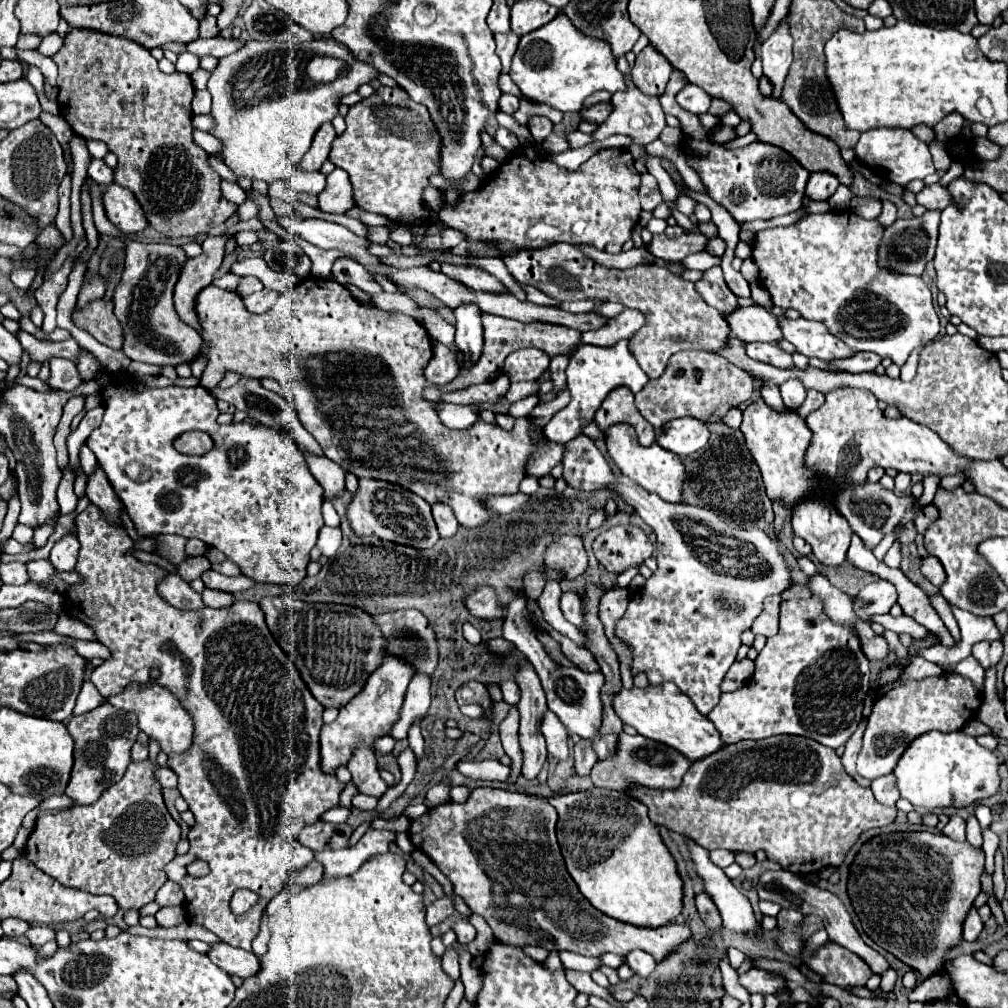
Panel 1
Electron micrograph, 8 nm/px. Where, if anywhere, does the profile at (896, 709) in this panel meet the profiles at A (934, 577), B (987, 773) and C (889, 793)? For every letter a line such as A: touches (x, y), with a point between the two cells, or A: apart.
A: apart
B: touches (921, 735)
C: touches (882, 775)

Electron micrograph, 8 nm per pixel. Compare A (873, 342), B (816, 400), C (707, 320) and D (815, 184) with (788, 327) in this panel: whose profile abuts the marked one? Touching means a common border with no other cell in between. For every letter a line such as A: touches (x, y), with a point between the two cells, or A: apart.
A: touches (830, 332)
B: apart
C: apart
D: apart

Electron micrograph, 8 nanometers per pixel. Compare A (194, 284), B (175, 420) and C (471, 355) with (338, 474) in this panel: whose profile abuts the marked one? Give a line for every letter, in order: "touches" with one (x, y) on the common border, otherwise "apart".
A: apart
B: touches (313, 475)
C: apart

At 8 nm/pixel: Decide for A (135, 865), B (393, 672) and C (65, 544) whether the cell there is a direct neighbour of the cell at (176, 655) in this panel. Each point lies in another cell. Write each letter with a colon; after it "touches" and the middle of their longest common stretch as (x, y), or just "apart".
A: touches (165, 865)
B: touches (319, 753)
C: touches (78, 550)

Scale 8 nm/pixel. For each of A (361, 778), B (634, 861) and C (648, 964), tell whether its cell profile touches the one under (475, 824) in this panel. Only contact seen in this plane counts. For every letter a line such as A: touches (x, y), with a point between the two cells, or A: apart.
A: apart
B: touches (578, 886)
C: touches (644, 951)

